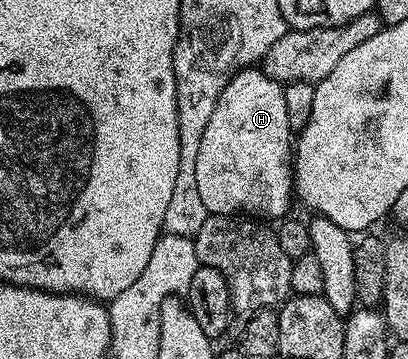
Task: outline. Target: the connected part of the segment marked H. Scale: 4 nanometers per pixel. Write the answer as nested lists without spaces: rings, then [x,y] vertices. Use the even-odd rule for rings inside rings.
[[[244,66],[229,78],[228,85],[222,90],[218,106],[214,106],[214,114],[210,114],[206,130],[202,130],[202,142],[194,150],[196,160],[191,161],[194,178],[198,178],[198,194],[211,215],[247,214],[252,218],[289,215],[288,203],[294,200],[294,133],[286,114],[284,87],[259,67]]]

